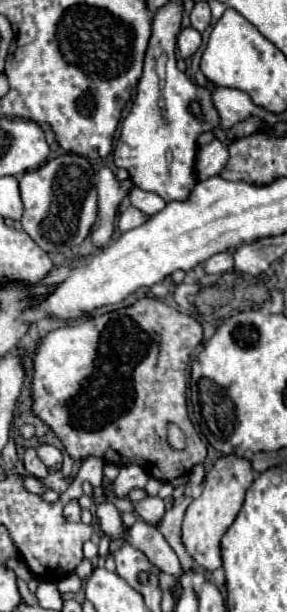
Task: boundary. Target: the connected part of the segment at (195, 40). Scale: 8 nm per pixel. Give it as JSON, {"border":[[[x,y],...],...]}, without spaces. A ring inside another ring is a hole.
{"border":[[[185,28],[177,36],[177,48],[179,48],[181,58],[193,56],[199,46],[201,46],[201,34],[197,30],[193,30],[193,28]]]}

